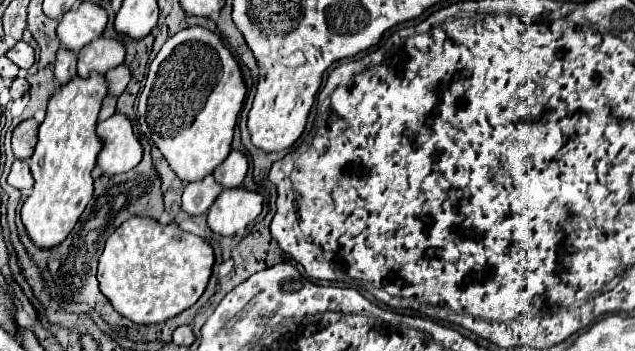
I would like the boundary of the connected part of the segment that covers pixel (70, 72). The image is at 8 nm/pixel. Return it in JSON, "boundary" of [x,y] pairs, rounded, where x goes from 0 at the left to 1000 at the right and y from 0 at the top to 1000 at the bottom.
{"boundary":[[[101,137],[91,142],[88,188],[85,188],[85,217],[91,228],[91,245],[107,239],[120,217],[120,148],[107,148]]]}

